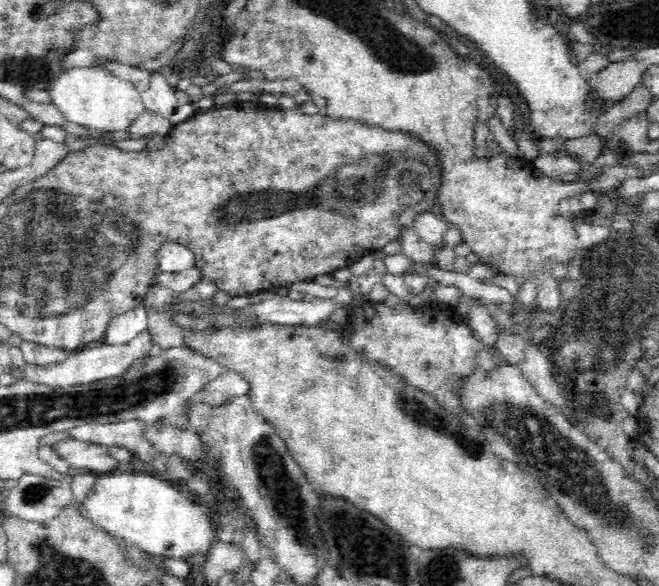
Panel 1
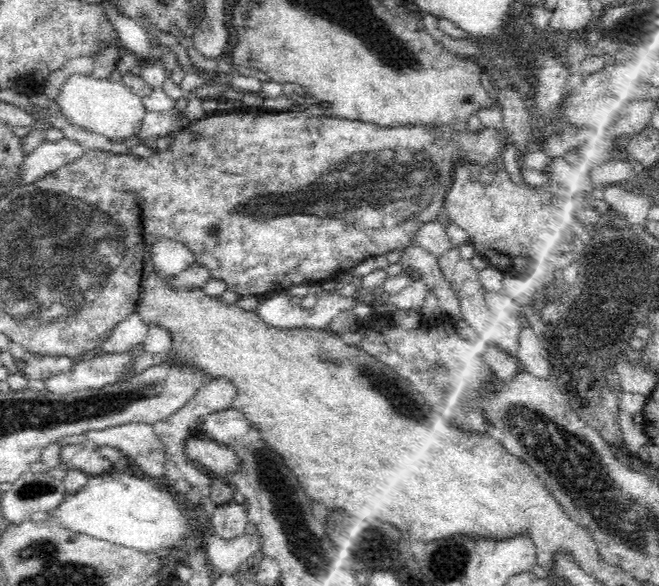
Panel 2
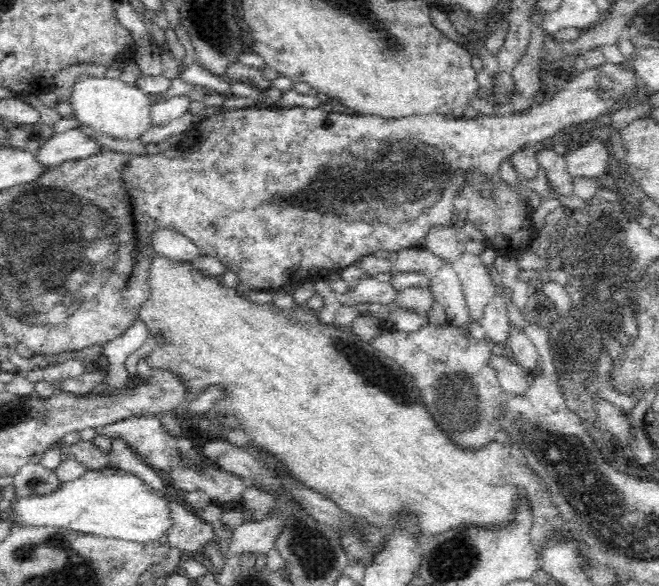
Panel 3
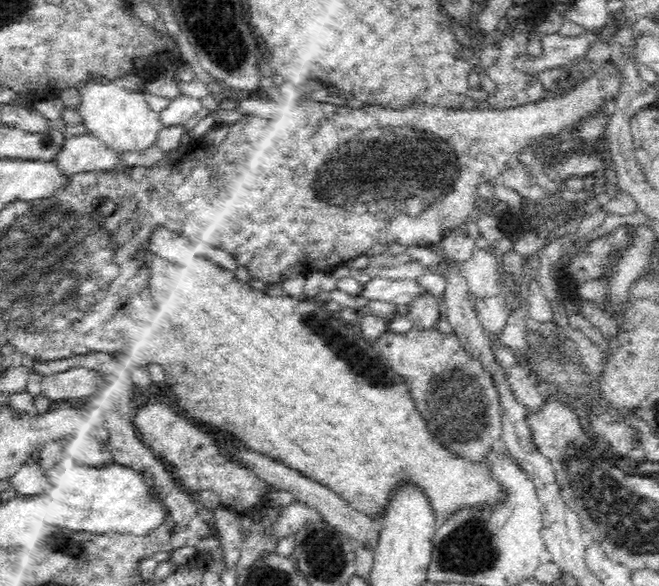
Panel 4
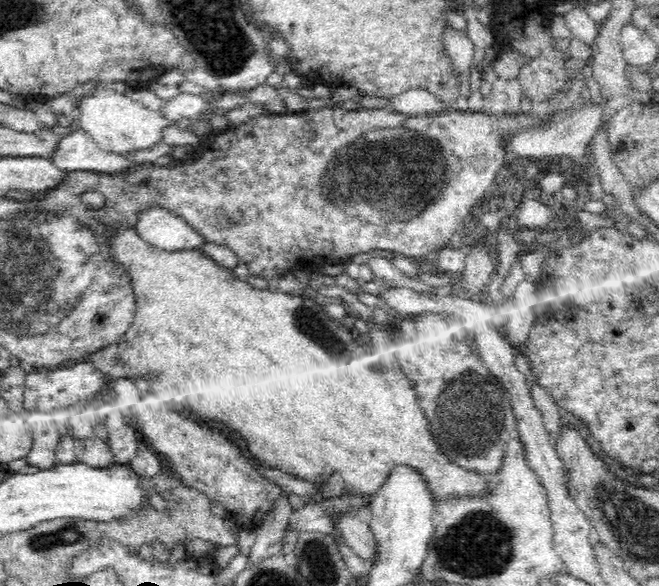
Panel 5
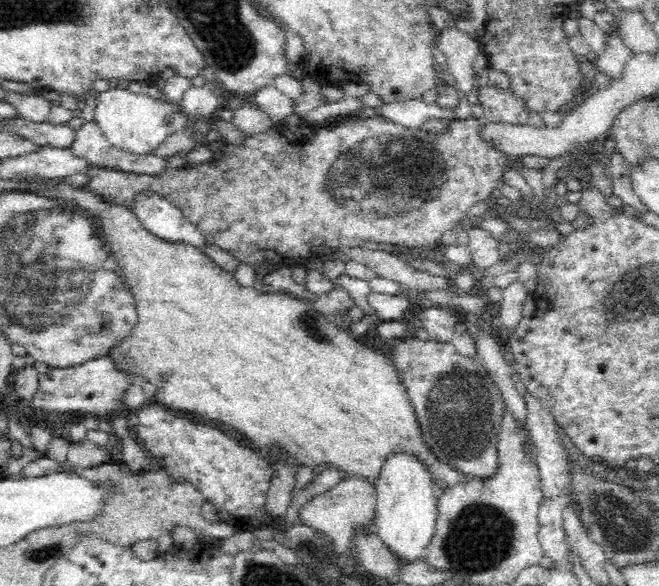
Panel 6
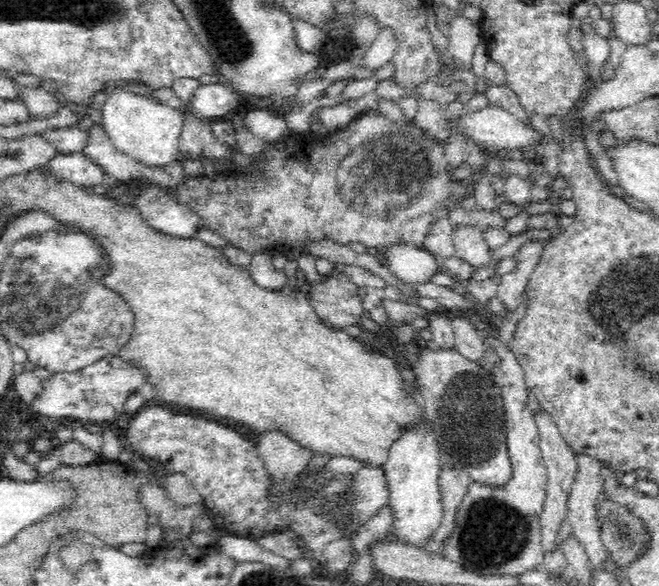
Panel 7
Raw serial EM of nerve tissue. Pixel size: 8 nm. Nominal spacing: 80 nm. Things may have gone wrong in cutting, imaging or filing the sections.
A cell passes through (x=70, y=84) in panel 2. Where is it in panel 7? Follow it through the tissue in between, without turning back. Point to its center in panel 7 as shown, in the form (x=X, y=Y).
(x=148, y=132)

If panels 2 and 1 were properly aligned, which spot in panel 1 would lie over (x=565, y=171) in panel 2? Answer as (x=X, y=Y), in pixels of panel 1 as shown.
(x=565, y=166)

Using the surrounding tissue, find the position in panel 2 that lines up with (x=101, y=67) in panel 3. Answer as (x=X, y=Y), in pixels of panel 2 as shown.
(x=99, y=71)

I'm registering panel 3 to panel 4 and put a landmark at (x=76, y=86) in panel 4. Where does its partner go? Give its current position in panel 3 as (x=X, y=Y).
(x=75, y=82)

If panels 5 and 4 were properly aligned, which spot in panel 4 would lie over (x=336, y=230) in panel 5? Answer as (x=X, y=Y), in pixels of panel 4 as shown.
(x=338, y=225)

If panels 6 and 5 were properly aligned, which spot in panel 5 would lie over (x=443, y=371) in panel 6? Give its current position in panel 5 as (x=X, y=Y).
(x=454, y=377)

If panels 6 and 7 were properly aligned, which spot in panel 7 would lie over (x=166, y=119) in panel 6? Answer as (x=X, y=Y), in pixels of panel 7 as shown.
(x=171, y=121)

